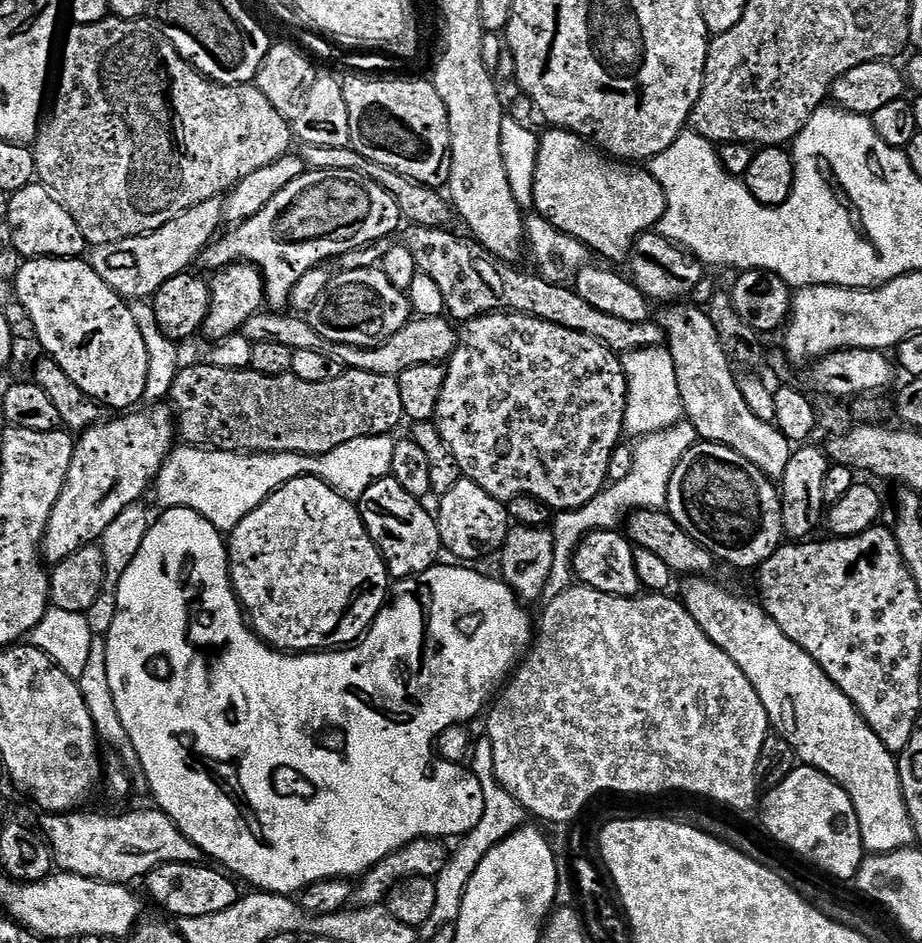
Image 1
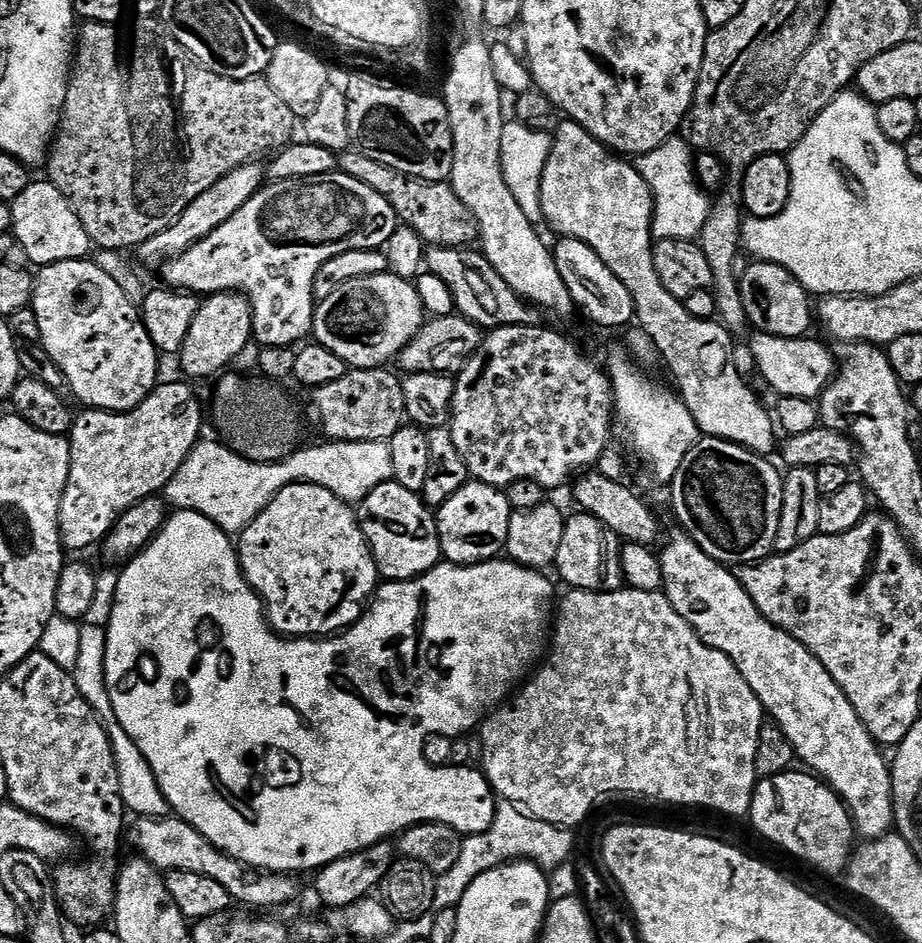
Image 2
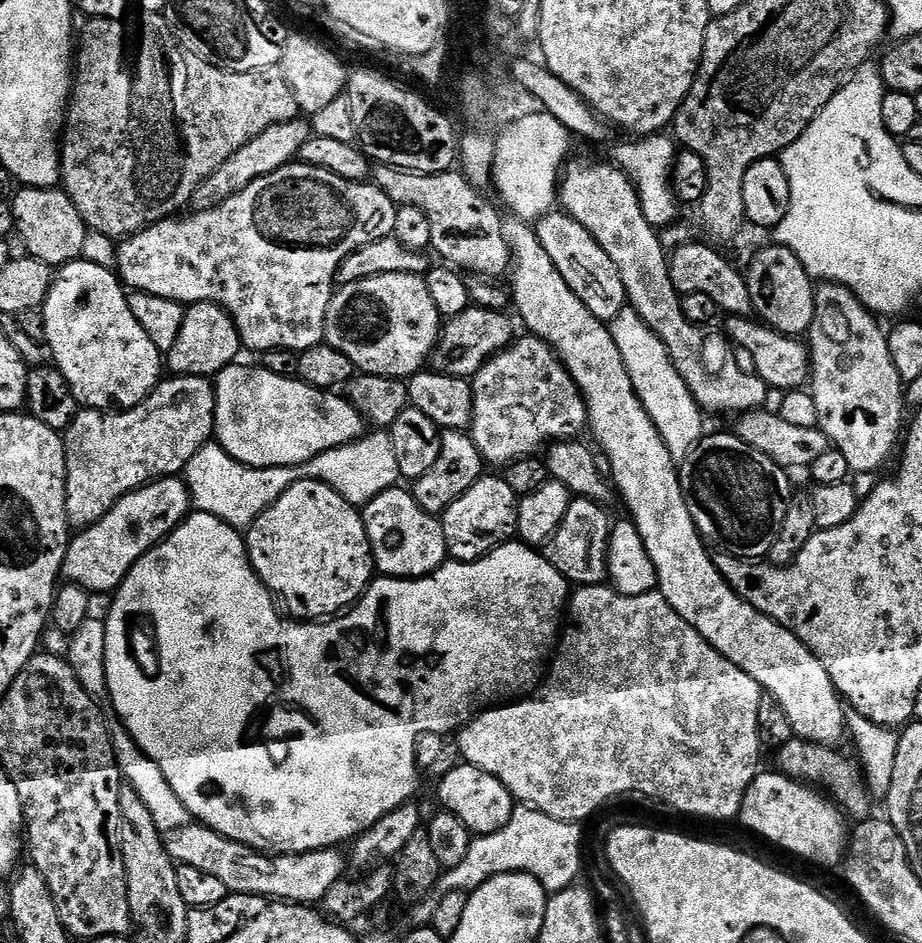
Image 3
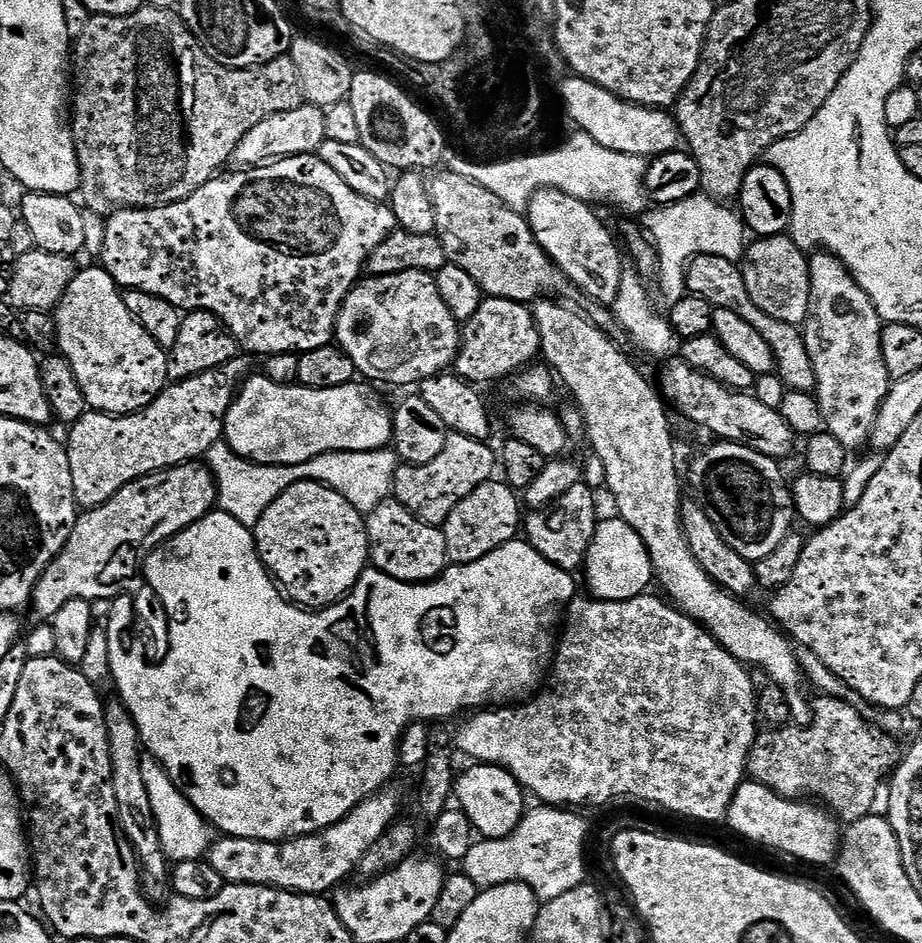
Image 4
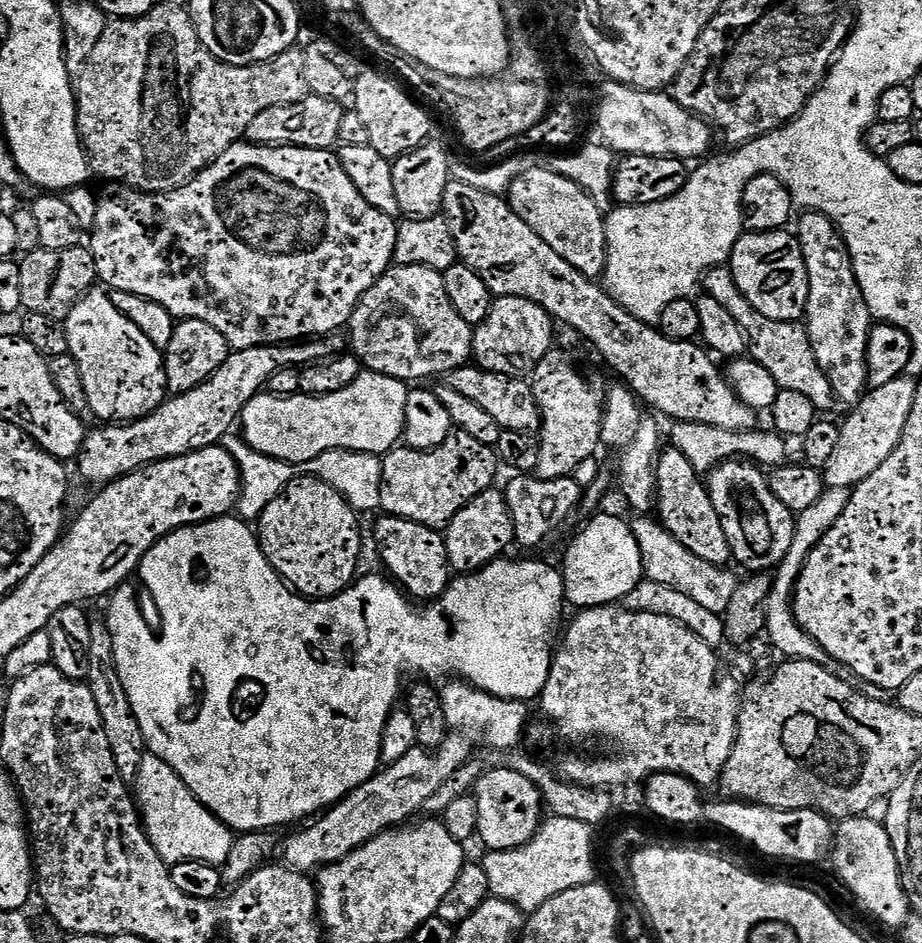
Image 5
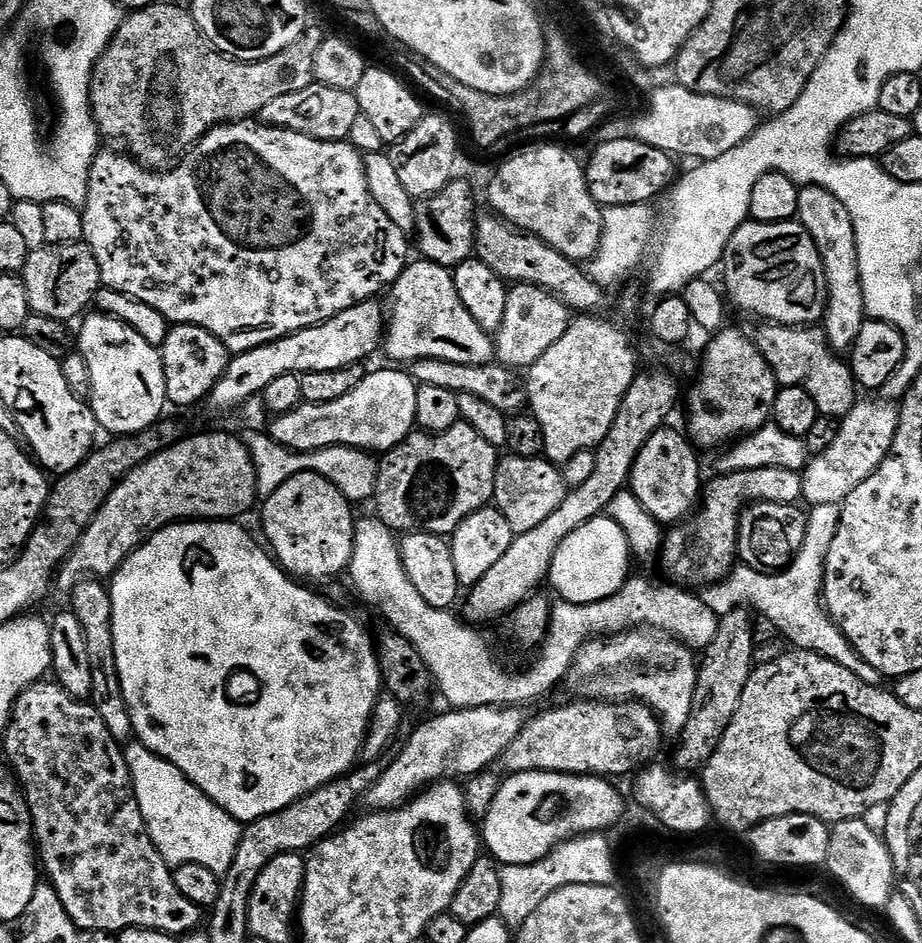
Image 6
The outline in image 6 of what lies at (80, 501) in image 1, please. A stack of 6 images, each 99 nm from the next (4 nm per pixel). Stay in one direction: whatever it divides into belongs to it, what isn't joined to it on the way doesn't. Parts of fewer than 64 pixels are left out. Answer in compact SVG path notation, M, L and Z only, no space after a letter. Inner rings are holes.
M375 299L363 300L342 314L334 314L318 326L298 330L286 338L278 338L254 350L237 352L229 359L226 374L218 378L214 390L206 404L216 412L232 412L239 404L247 402L251 396L259 397L274 382L283 376L301 376L318 370L342 370L351 364L364 364L367 356L372 356L381 347L386 327L386 312L376 305Z

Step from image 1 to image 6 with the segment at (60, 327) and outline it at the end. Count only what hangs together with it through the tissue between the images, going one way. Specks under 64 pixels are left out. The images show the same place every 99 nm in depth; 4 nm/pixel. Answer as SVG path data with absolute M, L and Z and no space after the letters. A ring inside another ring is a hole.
M88 314L83 317L80 332L78 328L78 356L84 359L84 364L88 367L86 378L92 387L90 397L90 407L92 413L96 415L97 425L108 432L113 432L113 437L126 437L138 435L150 427L156 426L154 423L154 414L158 414L158 408L166 408L168 404L168 395L166 394L166 374L162 370L162 358L159 351L142 334L138 334L129 324L123 324L122 321L116 320L113 316L103 314ZM132 374L132 386L124 382ZM132 392L132 396L140 396L138 412L146 412L148 416L136 416L136 400L134 400L134 416L126 416L126 394Z

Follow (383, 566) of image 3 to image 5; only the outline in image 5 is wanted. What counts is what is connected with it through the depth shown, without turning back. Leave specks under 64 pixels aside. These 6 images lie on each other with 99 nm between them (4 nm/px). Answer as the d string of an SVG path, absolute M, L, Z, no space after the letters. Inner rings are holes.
M387 514L381 517L376 524L376 548L380 551L381 562L388 567L387 575L409 597L420 602L435 601L447 590L454 576L448 562L448 551L444 545L443 535L437 529L427 528L418 522L410 522L406 518Z

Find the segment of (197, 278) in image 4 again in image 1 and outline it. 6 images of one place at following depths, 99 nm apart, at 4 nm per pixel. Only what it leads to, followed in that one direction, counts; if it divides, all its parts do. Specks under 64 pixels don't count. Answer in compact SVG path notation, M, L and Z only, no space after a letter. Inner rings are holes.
M306 170L290 186L278 190L258 214L235 225L224 238L217 239L208 245L202 253L202 264L211 270L227 268L230 264L254 264L264 276L264 291L266 304L272 310L284 310L289 307L292 291L298 286L298 280L311 268L321 267L333 256L339 258L357 248L367 248L368 245L387 241L388 235L402 224L398 202L378 182L366 178L361 172L350 170Z

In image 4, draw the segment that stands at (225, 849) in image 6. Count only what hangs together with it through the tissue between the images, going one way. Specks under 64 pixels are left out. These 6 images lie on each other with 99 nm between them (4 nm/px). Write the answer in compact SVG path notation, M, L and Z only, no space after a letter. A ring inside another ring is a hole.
M145 755L142 762L142 778L146 778L146 791L150 793L150 806L154 806L154 818L158 834L162 838L162 850L169 861L181 864L191 860L202 860L214 843L214 829L195 806L178 790L168 777L168 772L154 757Z

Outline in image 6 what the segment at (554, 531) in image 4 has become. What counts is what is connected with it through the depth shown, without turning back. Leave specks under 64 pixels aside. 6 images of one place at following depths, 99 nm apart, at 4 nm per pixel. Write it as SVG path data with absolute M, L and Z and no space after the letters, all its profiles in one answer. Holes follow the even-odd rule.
M511 454L505 455L496 465L492 500L494 507L510 522L510 530L514 534L534 530L544 519L550 518L558 506L562 506L562 498L566 493L564 475L557 465L547 458L535 456L522 458Z

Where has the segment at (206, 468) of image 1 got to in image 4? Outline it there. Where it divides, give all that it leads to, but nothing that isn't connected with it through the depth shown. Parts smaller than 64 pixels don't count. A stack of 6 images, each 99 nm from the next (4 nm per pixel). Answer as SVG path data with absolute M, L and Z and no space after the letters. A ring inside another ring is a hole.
M221 442L210 446L206 466L216 479L216 503L219 511L230 514L230 518L238 518L242 526L255 529L262 514L266 514L266 510L286 490L290 490L303 480L318 480L321 484L335 485L336 472L340 475L340 484L338 483L340 496L346 498L346 502L354 506L356 512L361 514L372 512L392 496L392 483L396 477L398 457L395 451L379 448L365 452L342 452L339 456L331 452L301 464L256 464L238 455L227 442Z

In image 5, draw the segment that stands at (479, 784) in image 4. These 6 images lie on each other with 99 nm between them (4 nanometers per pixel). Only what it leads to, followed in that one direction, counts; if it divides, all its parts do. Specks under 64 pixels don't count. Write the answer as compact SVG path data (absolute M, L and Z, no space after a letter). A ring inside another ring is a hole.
M507 766L493 767L476 783L474 795L478 804L478 840L485 844L488 852L514 850L536 836L546 807L541 791L522 774L512 772Z

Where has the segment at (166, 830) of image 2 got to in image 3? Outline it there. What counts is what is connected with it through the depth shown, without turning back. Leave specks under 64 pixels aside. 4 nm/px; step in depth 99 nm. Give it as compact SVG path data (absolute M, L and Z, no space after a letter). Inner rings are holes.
M190 822L167 833L162 843L168 857L177 865L194 866L213 878L219 878L228 893L237 896L266 896L273 900L316 906L321 903L330 886L346 872L346 856L339 847L313 852L265 854L257 848L234 842L199 822Z

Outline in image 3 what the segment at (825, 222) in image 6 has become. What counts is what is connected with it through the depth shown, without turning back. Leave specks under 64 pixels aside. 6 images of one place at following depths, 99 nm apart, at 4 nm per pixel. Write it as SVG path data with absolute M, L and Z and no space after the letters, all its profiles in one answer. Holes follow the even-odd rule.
M824 282L816 288L814 318L806 333L810 391L814 398L814 407L818 409L816 427L824 431L829 445L834 446L846 458L849 473L852 474L879 473L880 467L891 458L892 451L894 456L902 436L900 419L904 416L904 408L906 409L906 388L898 370L894 370L894 358L890 358L888 338L885 329L880 329L879 322L881 323L865 308L864 301L859 300L846 286Z

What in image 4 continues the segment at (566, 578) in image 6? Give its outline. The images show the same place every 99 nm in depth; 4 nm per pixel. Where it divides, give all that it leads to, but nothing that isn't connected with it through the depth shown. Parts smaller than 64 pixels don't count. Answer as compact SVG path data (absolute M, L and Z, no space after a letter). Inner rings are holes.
M619 518L601 519L597 523L582 572L588 575L588 588L592 591L589 593L598 600L629 600L645 595L649 591L648 583L654 580L652 559L642 538Z

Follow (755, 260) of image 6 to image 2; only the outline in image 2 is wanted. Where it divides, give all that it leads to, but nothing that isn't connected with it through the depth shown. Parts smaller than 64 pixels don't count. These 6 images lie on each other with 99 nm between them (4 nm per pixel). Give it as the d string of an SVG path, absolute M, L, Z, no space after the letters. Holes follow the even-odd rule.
M756 260L739 277L742 306L746 306L749 325L757 332L771 336L809 335L808 327L814 324L814 308L808 305L810 293L786 270L765 260Z

